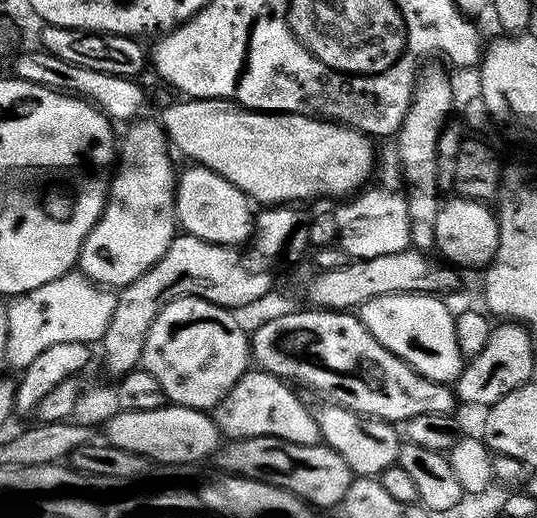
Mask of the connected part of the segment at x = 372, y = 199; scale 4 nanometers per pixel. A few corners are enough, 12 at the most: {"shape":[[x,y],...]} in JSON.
{"shape":[[396,167],[336,209],[340,247],[359,260],[410,247]]}

